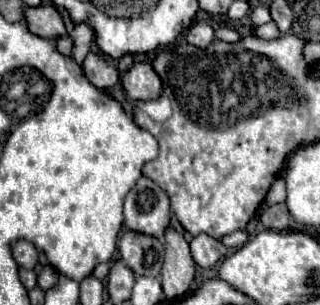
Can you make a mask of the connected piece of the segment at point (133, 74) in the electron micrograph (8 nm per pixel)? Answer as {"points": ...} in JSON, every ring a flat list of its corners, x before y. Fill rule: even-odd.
{"points":[[135,63,121,81,127,97,133,101,157,99,161,95,161,81,149,63]]}

